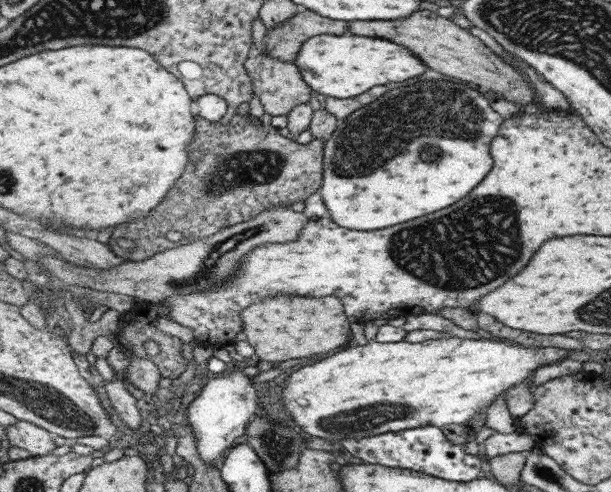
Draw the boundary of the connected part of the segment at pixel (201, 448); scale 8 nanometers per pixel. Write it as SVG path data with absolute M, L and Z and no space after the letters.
M236 369L215 375L215 378L209 378L205 382L201 392L198 392L197 397L188 404L186 421L194 434L199 459L205 465L214 465L223 450L234 444L233 440L244 433L244 428L253 418L258 399L255 392L256 386L249 379Z

